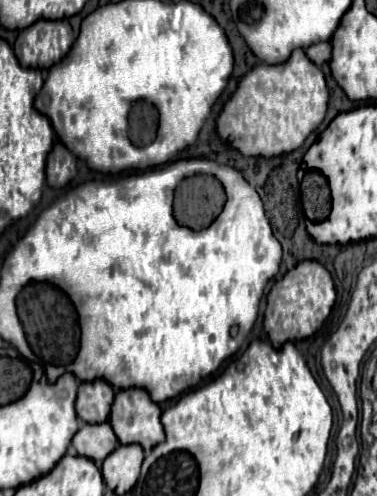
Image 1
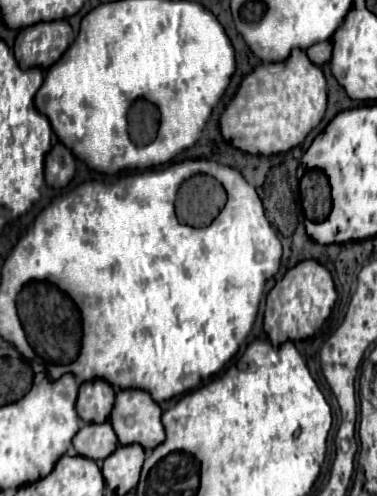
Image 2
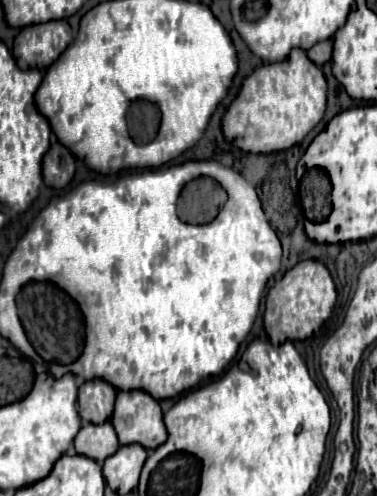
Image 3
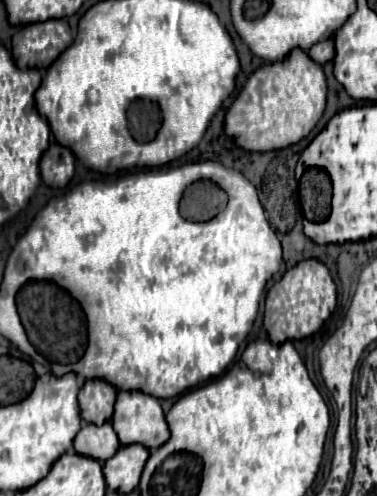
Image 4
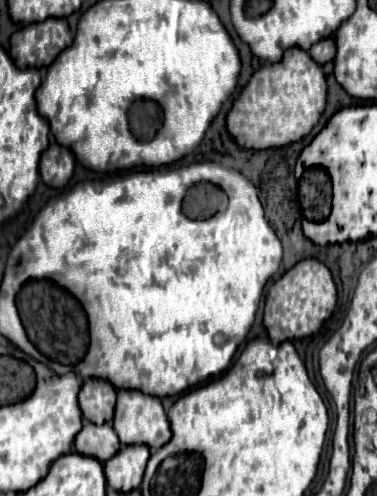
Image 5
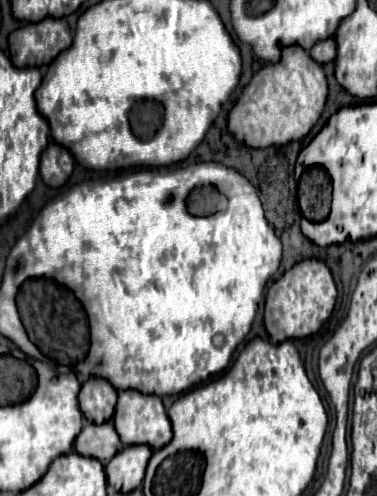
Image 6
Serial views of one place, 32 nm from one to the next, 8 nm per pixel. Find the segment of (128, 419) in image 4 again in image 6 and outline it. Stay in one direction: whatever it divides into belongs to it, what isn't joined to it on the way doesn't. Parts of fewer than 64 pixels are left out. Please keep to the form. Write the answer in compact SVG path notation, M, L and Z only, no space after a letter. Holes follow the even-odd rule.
M120 390L118 392L118 404L114 414L114 428L122 440L122 444L146 444L154 450L162 448L172 440L172 428L168 414L164 414L164 404L158 396L146 396L138 390Z

